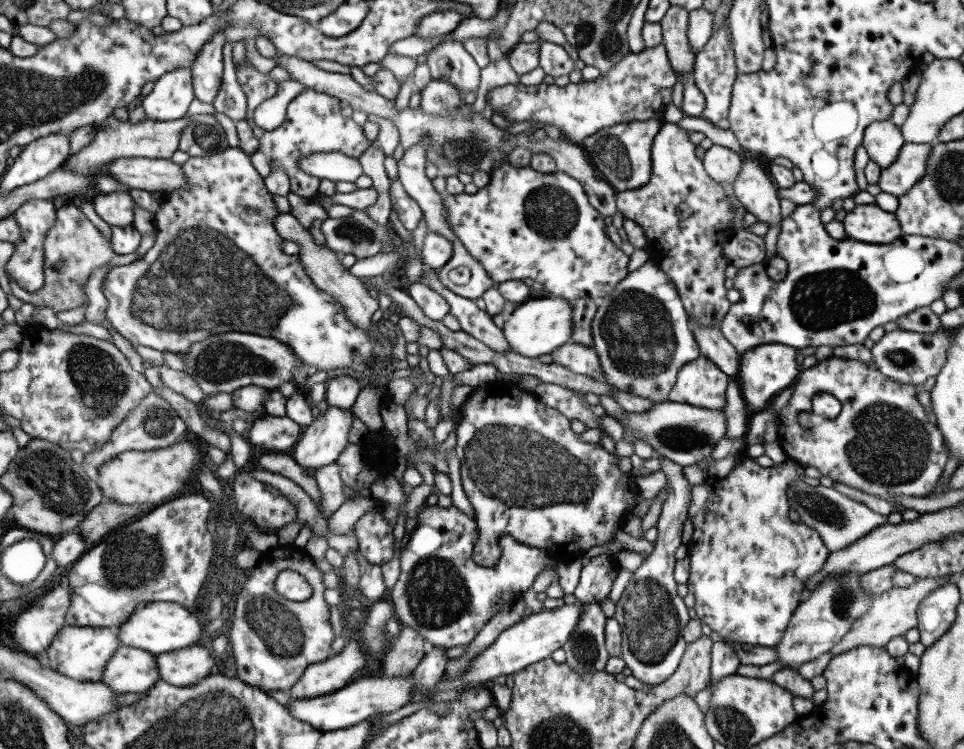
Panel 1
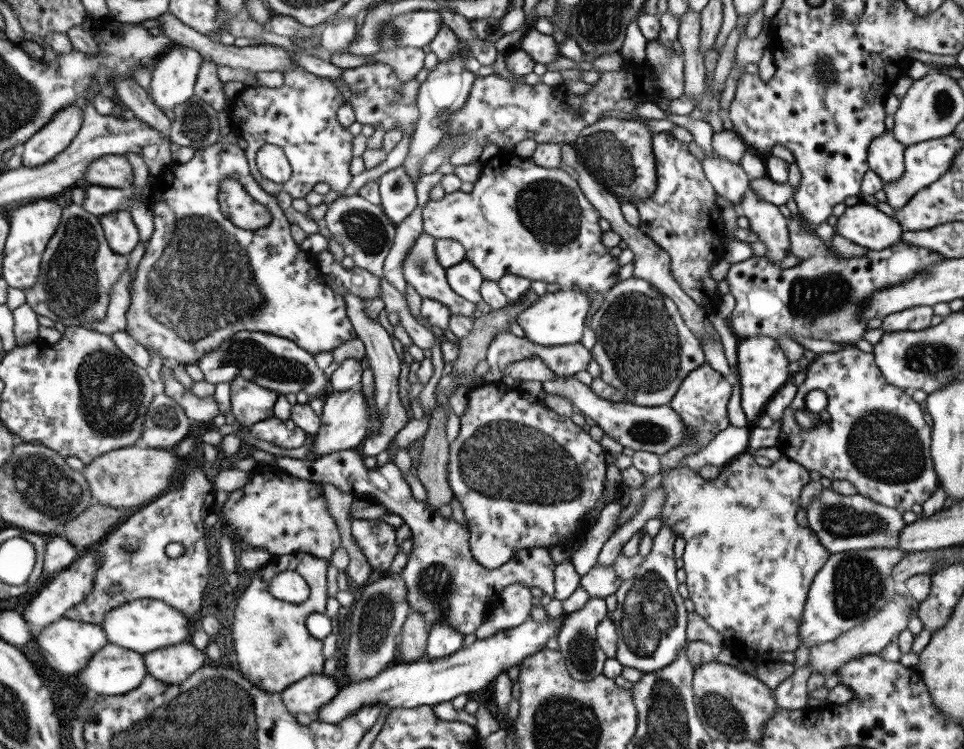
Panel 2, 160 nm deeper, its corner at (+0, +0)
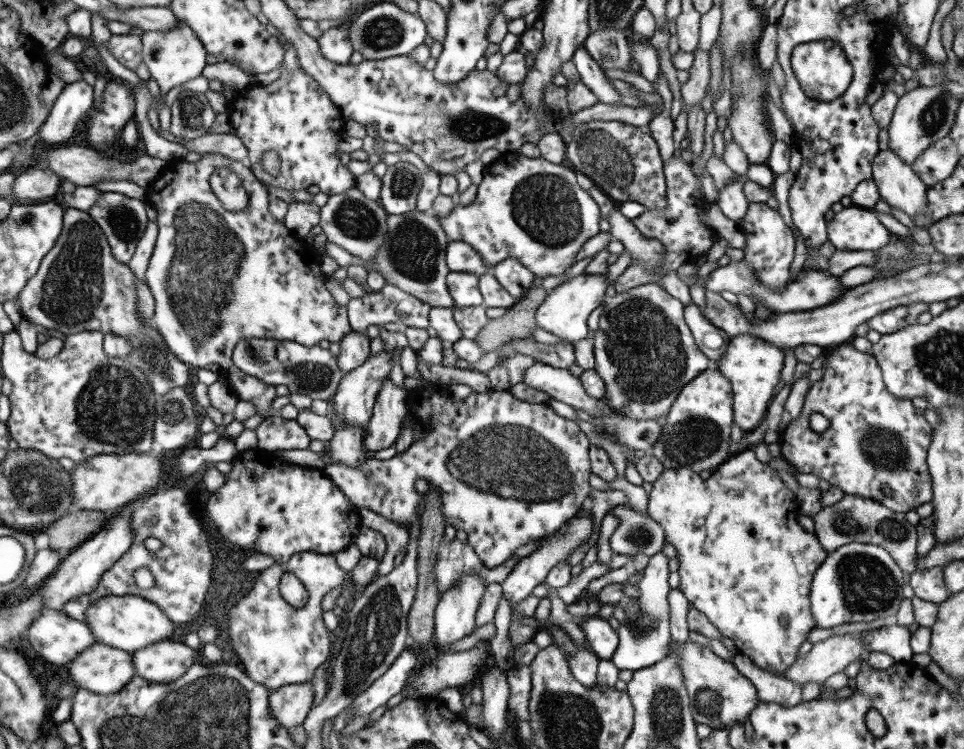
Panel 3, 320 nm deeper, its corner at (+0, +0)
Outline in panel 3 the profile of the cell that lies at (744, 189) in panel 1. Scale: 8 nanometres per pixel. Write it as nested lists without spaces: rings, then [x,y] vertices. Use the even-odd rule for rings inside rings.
[[[750,202],[746,213],[739,220],[740,228],[745,237],[745,246],[742,248],[743,258],[747,266],[752,268],[758,284],[767,290],[783,290],[789,279],[789,263],[793,258],[795,238],[791,228],[784,223],[778,209],[771,208],[765,203]]]

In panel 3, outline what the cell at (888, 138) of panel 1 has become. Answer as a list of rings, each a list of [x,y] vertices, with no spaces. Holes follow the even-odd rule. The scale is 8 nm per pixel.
[[[888,148],[878,150],[871,160],[870,173],[878,197],[889,207],[901,210],[910,218],[926,210],[928,186]]]

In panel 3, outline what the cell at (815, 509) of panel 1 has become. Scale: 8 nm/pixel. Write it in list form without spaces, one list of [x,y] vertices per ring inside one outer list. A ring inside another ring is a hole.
[[[844,494],[837,503],[821,508],[812,520],[813,534],[826,553],[855,542],[873,544],[887,551],[902,573],[910,576],[915,571],[917,534],[915,526],[905,520],[903,513],[891,511],[877,501]]]

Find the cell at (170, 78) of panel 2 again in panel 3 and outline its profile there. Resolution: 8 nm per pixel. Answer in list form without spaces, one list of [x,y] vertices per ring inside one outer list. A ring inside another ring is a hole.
[[[177,19],[177,26],[171,32],[143,31],[140,40],[141,52],[139,55],[143,59],[142,63],[147,67],[150,78],[156,82],[162,96],[165,96],[175,86],[197,78],[206,66],[206,53],[202,44],[183,20]]]

